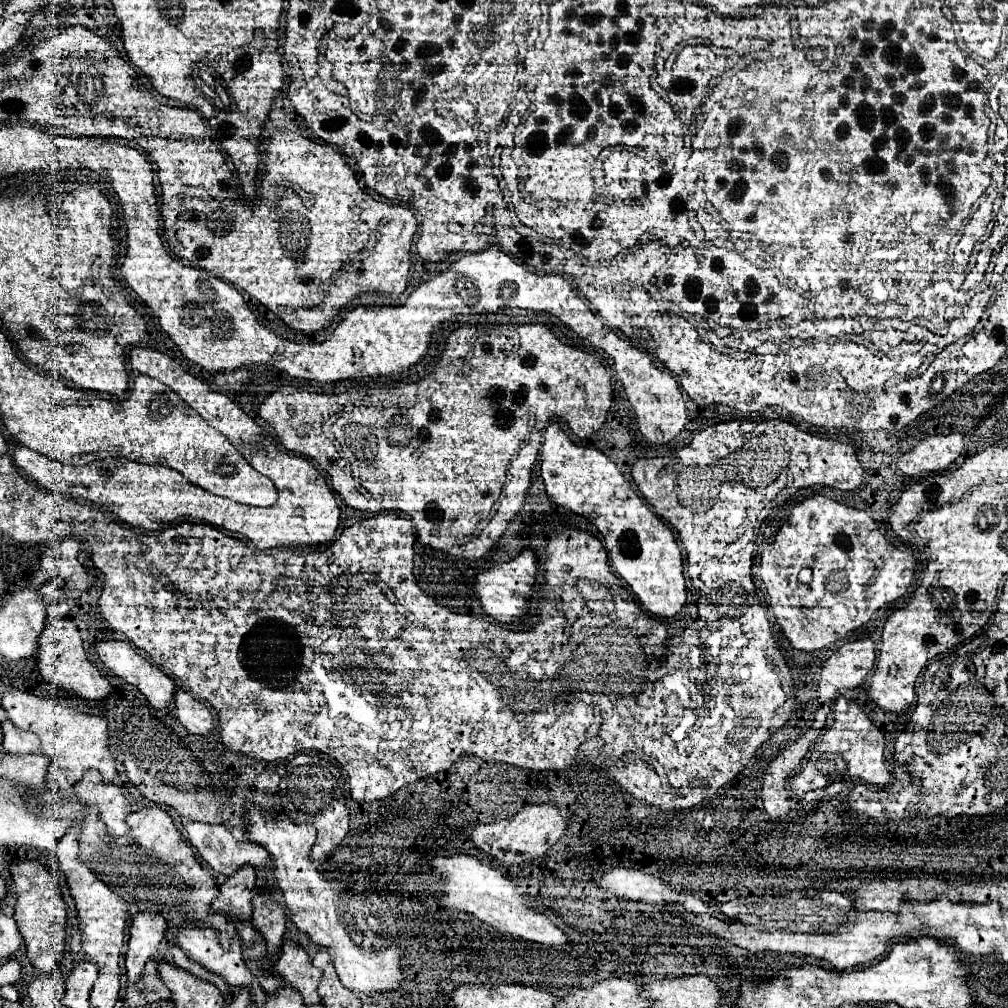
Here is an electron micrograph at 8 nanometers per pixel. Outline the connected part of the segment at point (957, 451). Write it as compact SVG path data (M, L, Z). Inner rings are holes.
M938 434L926 438L916 448L900 456L898 468L908 472L908 476L918 476L922 472L942 472L948 470L962 452L964 440L960 434Z

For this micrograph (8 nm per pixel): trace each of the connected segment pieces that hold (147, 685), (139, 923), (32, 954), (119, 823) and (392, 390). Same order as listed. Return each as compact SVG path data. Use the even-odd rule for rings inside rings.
M100 640L96 644L96 652L116 676L136 686L156 710L168 708L176 686L172 686L172 680L160 668L138 654L132 644L122 640Z
M138 912L130 926L130 940L128 940L128 952L126 952L126 970L128 970L128 982L136 982L144 970L144 964L158 952L158 944L162 942L166 932L166 920L162 914L150 914L150 912Z
M36 860L13 862L10 874L16 884L16 908L14 920L26 944L26 952L34 968L50 972L64 954L64 930L66 930L66 904L56 882L50 879L50 872Z
M86 770L82 780L74 786L74 792L80 800L98 806L100 818L110 828L110 834L128 834L126 814L130 812L130 802L124 798L122 790L116 784L104 782L96 770Z
M544 324L483 330L462 326L448 337L436 372L424 382L390 382L334 394L338 428L332 430L346 430L352 442L346 442L346 450L334 452L350 464L350 480L358 480L374 496L378 512L414 512L412 522L419 542L477 561L494 548L508 522L522 510L530 488L530 472L548 424L560 418L584 440L602 428L612 398L611 378L600 360L554 340L552 330ZM494 366L502 366L506 372L502 370L500 376Z

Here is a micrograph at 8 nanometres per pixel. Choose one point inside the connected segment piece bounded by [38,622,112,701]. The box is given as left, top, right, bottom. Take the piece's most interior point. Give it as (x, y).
(66, 665)

